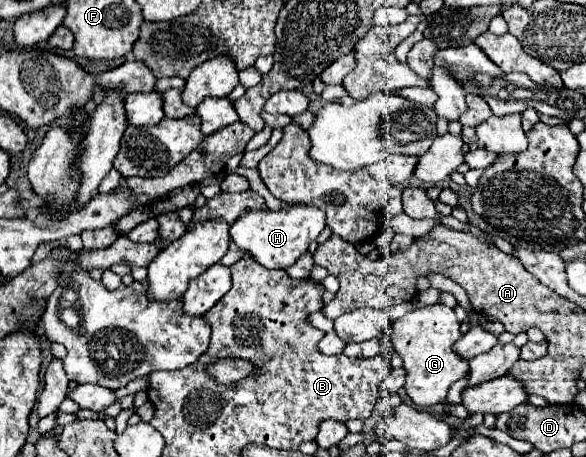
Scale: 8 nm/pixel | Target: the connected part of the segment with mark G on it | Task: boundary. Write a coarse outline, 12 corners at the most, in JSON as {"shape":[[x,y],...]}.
{"shape":[[445,305],[393,323],[393,345],[417,407],[443,403],[469,373]]}

